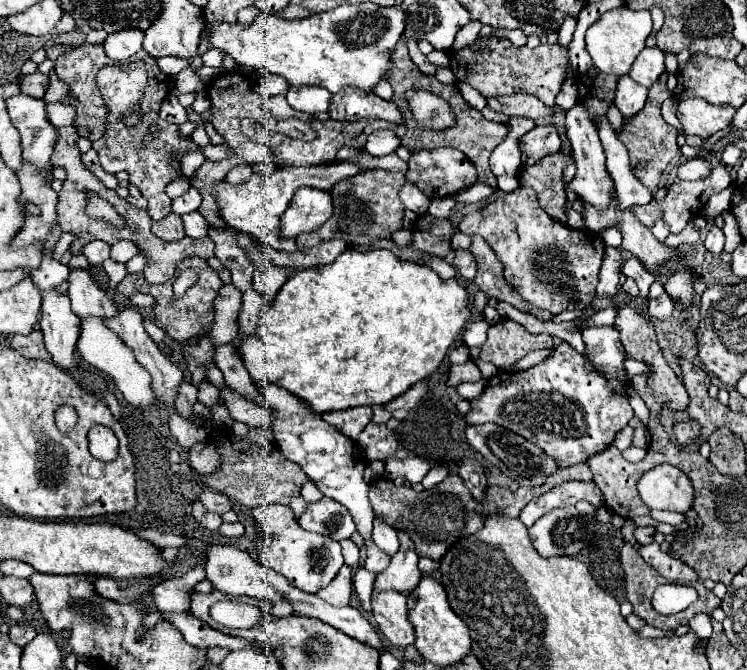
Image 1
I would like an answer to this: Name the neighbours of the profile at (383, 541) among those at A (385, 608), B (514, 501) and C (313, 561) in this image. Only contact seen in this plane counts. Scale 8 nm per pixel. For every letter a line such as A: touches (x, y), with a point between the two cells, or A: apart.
A: apart
B: touches (386, 524)
C: apart

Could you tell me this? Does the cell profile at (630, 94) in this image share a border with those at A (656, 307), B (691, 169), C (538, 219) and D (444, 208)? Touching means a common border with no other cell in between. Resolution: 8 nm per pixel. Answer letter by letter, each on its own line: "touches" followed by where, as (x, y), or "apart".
A: apart
B: apart
C: apart
D: apart

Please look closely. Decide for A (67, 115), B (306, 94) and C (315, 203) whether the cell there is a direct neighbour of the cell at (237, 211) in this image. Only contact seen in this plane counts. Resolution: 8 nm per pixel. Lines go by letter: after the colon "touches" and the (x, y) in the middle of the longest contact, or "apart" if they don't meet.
A: apart
B: apart
C: touches (287, 207)

